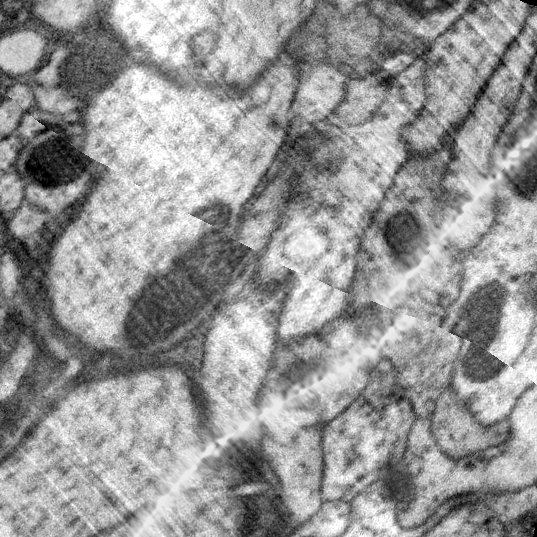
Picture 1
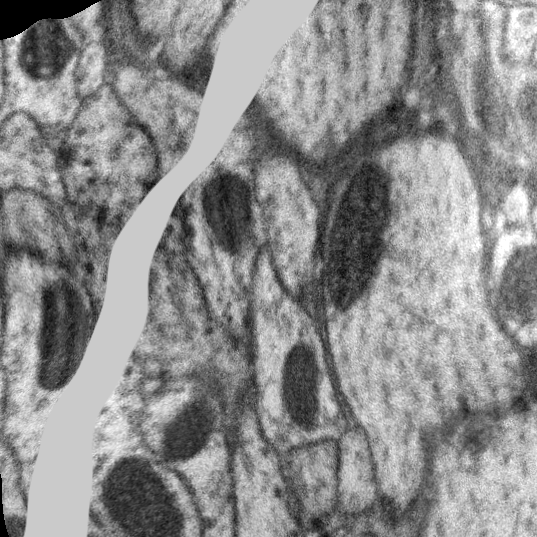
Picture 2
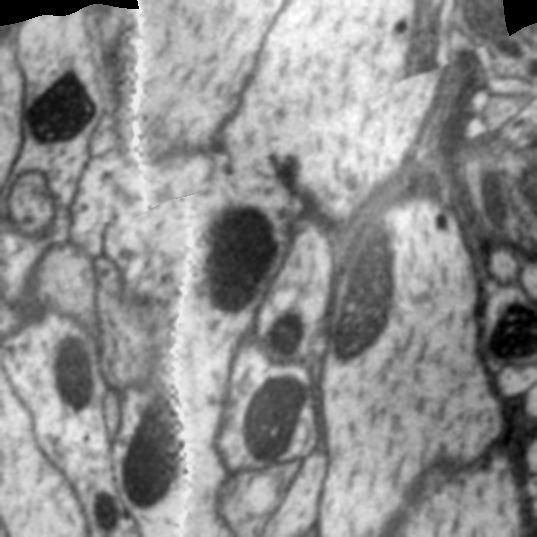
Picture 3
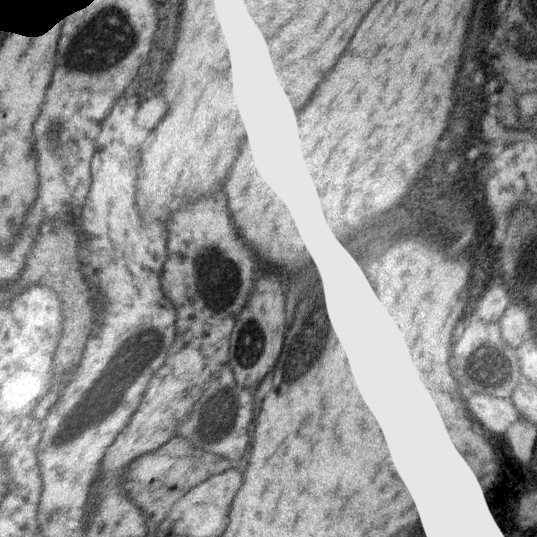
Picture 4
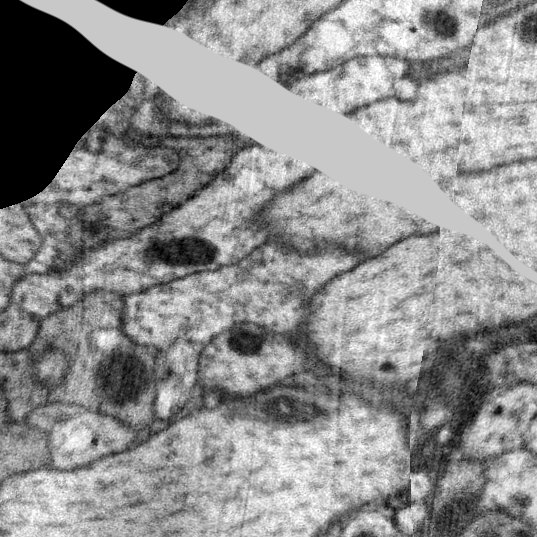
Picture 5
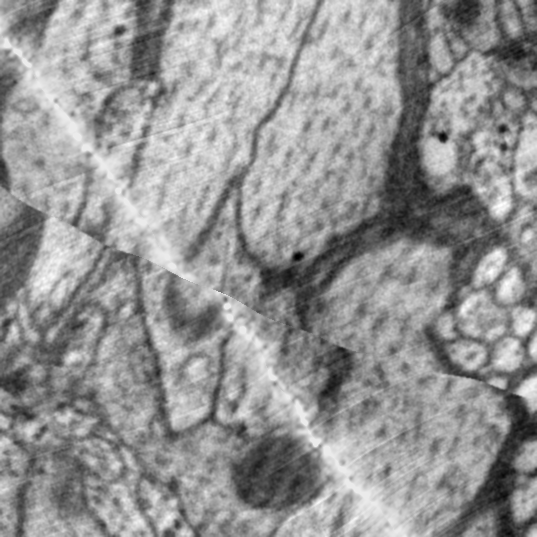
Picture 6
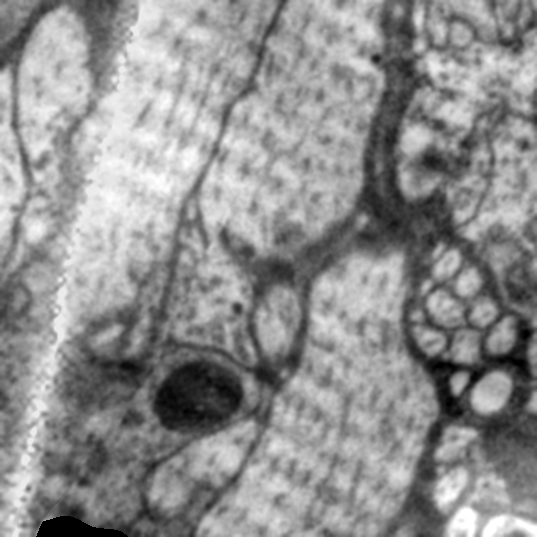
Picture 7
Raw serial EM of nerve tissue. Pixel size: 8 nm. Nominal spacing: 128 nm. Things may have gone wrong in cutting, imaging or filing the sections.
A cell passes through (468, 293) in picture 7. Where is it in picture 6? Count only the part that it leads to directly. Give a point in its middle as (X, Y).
(512, 289)

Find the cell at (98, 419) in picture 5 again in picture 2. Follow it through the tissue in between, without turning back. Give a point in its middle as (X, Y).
(357, 490)

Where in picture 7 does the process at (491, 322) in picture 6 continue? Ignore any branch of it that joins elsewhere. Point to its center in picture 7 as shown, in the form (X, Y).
(445, 311)

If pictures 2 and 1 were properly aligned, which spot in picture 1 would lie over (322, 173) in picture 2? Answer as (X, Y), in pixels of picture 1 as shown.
(189, 344)

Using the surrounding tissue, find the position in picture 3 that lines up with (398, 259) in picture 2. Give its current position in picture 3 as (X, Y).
(405, 304)

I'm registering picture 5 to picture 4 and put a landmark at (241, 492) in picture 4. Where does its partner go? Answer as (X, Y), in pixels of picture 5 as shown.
(125, 454)

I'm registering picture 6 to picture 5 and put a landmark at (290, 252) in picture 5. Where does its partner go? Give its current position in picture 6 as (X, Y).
(196, 210)

